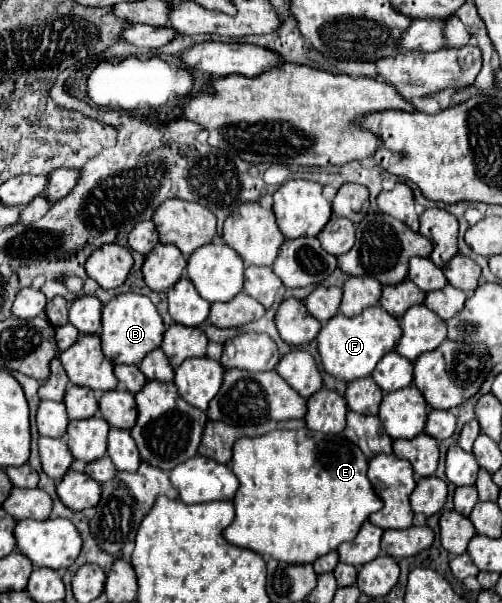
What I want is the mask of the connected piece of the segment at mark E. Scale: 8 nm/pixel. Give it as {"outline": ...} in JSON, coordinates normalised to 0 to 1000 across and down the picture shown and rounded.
{"outline":[[[604,710],[544,713],[508,726],[476,726],[464,740],[460,779],[476,796],[476,813],[464,826],[468,862],[444,882],[448,896],[572,935],[620,935],[671,912],[675,902],[699,899],[735,852],[763,839],[731,793],[731,760],[683,723],[655,723]]]}

